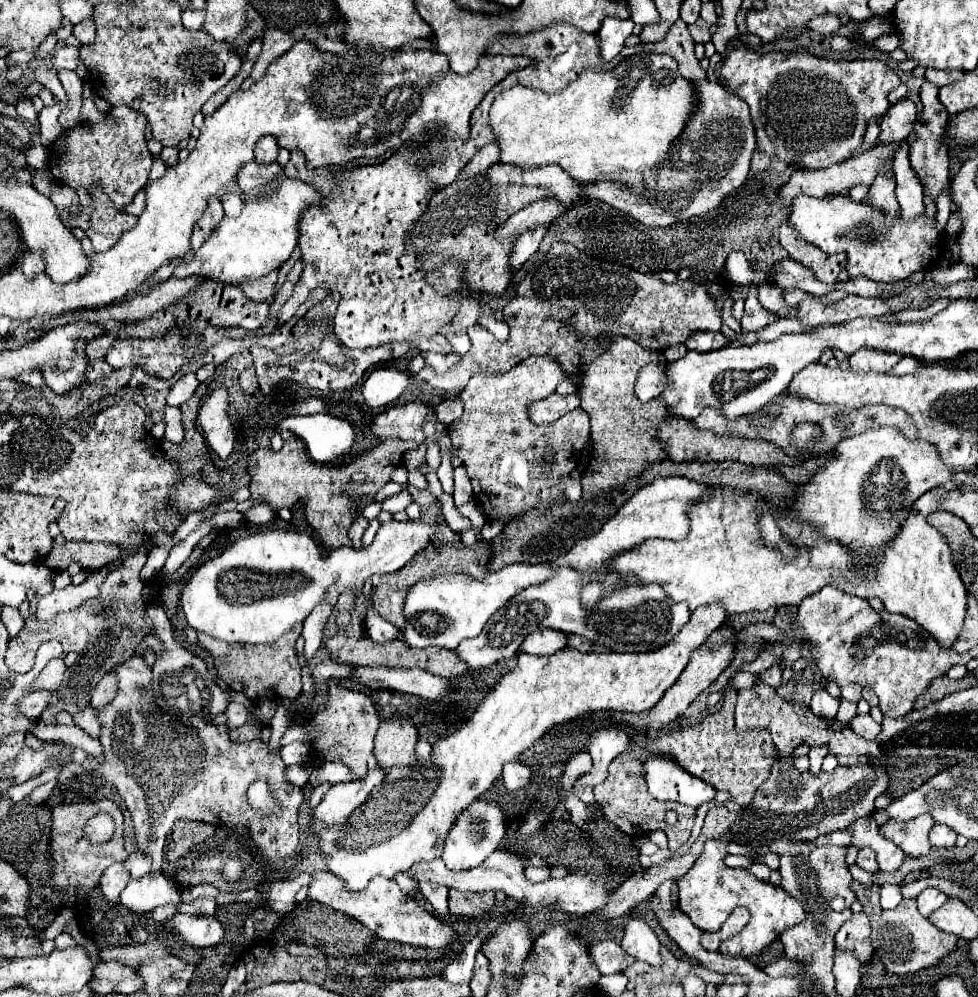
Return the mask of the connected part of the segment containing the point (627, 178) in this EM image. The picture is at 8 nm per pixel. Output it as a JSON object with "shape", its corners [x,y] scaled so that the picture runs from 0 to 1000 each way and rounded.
{"shape":[[[650,53],[636,59],[626,71],[593,73],[575,93],[560,95],[552,89],[528,85],[505,99],[499,121],[511,147],[511,163],[524,163],[532,170],[569,163],[593,186],[616,182],[620,186],[620,204],[634,212],[636,207],[640,216],[652,218],[650,210],[661,204],[661,194],[669,192],[675,165],[683,157],[689,139],[699,131],[712,105],[710,83],[697,77],[689,57],[681,53]]]}

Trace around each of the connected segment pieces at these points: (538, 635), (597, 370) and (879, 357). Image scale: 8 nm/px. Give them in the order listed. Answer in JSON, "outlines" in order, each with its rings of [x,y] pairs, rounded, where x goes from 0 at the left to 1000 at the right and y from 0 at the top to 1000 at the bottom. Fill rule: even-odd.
{"outlines":[[[[550,631],[536,641],[534,653],[544,655],[544,657],[562,657],[562,655],[569,655],[571,651],[577,651],[579,647],[581,647],[581,643],[575,633]]],[[[630,338],[622,352],[618,352],[616,358],[605,362],[601,366],[601,372],[597,374],[595,388],[591,394],[595,400],[595,410],[603,416],[607,442],[607,454],[595,476],[597,498],[616,492],[626,492],[638,486],[644,478],[654,476],[665,466],[683,458],[671,438],[671,430],[683,420],[683,410],[673,402],[656,404],[648,394],[652,374],[663,364],[681,364],[681,358],[677,354],[661,352],[640,338]]],[[[879,350],[873,356],[869,356],[869,370],[877,374],[898,372],[908,374],[922,358],[916,354],[902,354],[896,350]]]]}

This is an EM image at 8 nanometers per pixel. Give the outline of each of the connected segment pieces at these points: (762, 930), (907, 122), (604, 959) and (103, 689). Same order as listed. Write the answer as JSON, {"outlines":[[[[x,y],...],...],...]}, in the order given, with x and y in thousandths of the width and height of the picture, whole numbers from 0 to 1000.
{"outlines":[[[[734,842],[722,844],[720,854],[710,866],[710,870],[699,880],[693,882],[693,890],[695,890],[693,908],[695,914],[701,916],[708,922],[708,926],[718,934],[734,934],[738,926],[744,922],[744,918],[748,916],[748,912],[763,910],[767,914],[765,928],[755,938],[740,944],[736,954],[746,960],[775,958],[781,952],[785,952],[802,932],[817,927],[824,916],[820,912],[820,906],[808,900],[800,890],[791,890],[789,886],[777,884],[763,872],[742,870],[738,864],[742,858],[740,850],[742,844],[734,844]]],[[[922,99],[908,107],[906,115],[900,119],[900,141],[920,143],[924,141],[937,123],[937,105],[930,99]]],[[[628,944],[605,946],[601,950],[601,958],[605,960],[605,964],[609,966],[609,970],[616,978],[636,976],[642,968],[648,966],[648,960],[638,956],[638,952],[634,952],[634,948],[630,948]]],[[[110,675],[108,679],[102,681],[102,685],[98,687],[96,691],[96,697],[94,697],[94,709],[98,713],[104,713],[115,701],[117,701],[117,695],[119,695],[119,677],[117,675]]]]}

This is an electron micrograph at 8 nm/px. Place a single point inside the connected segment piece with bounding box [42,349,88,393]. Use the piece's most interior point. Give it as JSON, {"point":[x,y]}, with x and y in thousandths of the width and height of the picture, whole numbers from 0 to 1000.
{"point":[60,382]}

